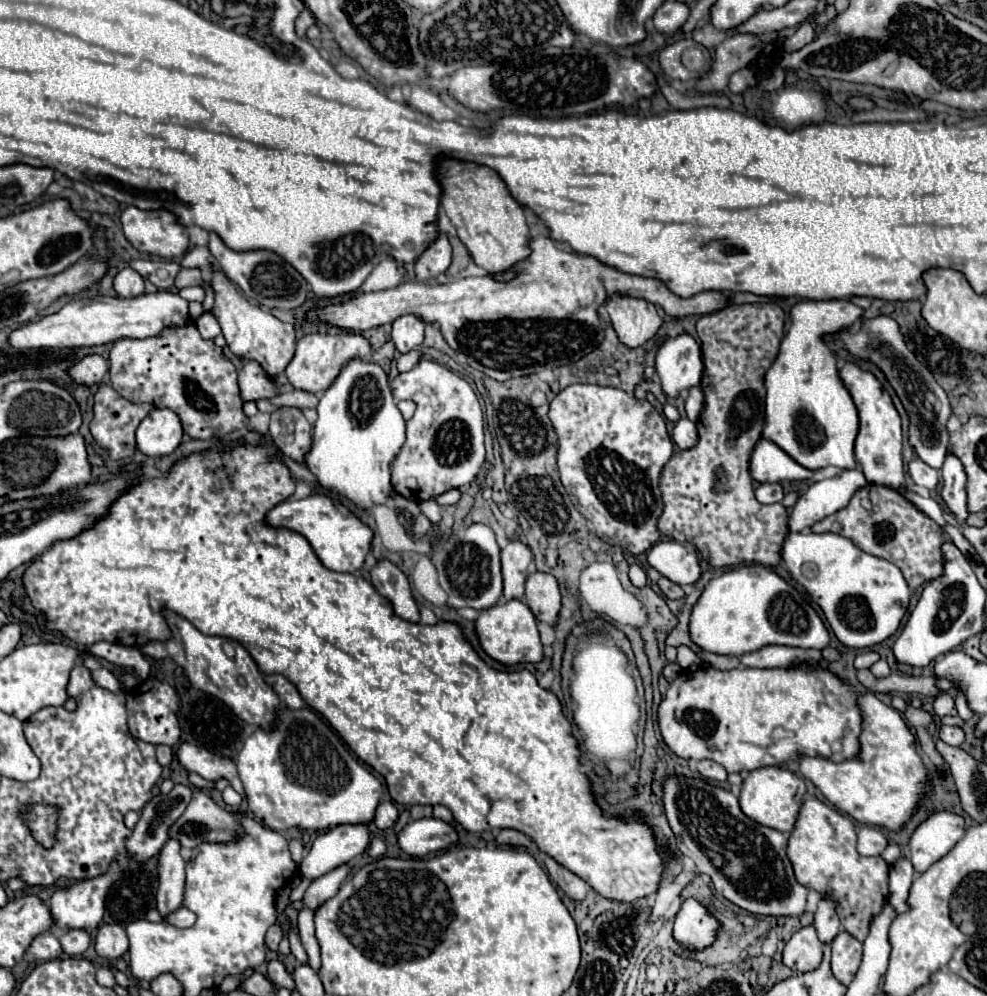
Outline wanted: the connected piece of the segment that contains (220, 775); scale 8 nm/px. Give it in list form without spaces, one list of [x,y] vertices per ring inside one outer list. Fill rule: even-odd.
[[[183,743],[177,749],[177,759],[187,771],[195,771],[203,779],[209,779],[209,781],[227,779],[231,787],[243,795],[243,787],[237,777],[237,767],[233,759],[221,759],[221,755],[213,755],[209,749],[189,745],[189,743]]]

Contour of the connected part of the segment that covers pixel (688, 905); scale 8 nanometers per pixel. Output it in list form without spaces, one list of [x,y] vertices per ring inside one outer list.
[[[687,899],[675,917],[673,937],[689,949],[703,949],[713,943],[717,929],[719,921],[709,915],[701,903]]]

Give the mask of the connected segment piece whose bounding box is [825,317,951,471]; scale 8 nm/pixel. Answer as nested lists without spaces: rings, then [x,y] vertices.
[[[875,317],[869,321],[861,321],[861,329],[857,333],[849,333],[849,331],[841,331],[833,337],[825,337],[827,341],[831,339],[843,339],[847,351],[853,357],[859,359],[869,359],[873,361],[889,379],[889,383],[893,385],[893,389],[897,391],[897,395],[901,397],[903,407],[909,413],[911,425],[909,425],[909,441],[915,449],[915,453],[919,455],[921,461],[925,461],[929,467],[933,469],[941,469],[945,455],[947,455],[947,439],[949,433],[945,429],[945,423],[951,415],[951,407],[949,407],[949,399],[945,395],[945,391],[939,387],[939,383],[933,379],[931,371],[927,367],[923,367],[917,357],[907,349],[897,323],[891,317]]]

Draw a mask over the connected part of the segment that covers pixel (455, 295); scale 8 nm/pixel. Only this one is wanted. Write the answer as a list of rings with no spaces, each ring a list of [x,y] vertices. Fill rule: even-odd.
[[[539,235],[531,239],[531,257],[517,267],[517,277],[507,283],[499,283],[491,279],[489,275],[485,277],[461,277],[451,283],[403,283],[393,289],[383,289],[383,291],[373,291],[373,293],[359,293],[355,297],[349,297],[347,301],[341,303],[329,303],[325,307],[315,307],[305,313],[305,321],[309,323],[325,323],[329,327],[339,327],[355,333],[363,333],[375,327],[391,325],[395,319],[401,315],[417,315],[423,323],[437,323],[443,339],[453,351],[461,351],[467,357],[467,363],[489,375],[495,381],[507,381],[513,377],[523,377],[523,375],[533,375],[541,371],[551,371],[563,365],[577,363],[583,359],[587,353],[597,349],[601,341],[605,339],[603,335],[603,325],[599,321],[599,307],[605,305],[605,299],[609,295],[629,295],[635,299],[645,299],[653,305],[659,305],[669,317],[687,317],[687,315],[707,315],[713,311],[719,311],[727,305],[727,299],[723,293],[717,291],[703,291],[697,293],[695,297],[681,299],[675,293],[671,293],[665,283],[659,279],[649,279],[649,277],[637,277],[629,273],[621,273],[613,267],[607,267],[599,263],[593,257],[581,257],[575,253],[567,253],[555,247],[555,243],[547,235]]]

